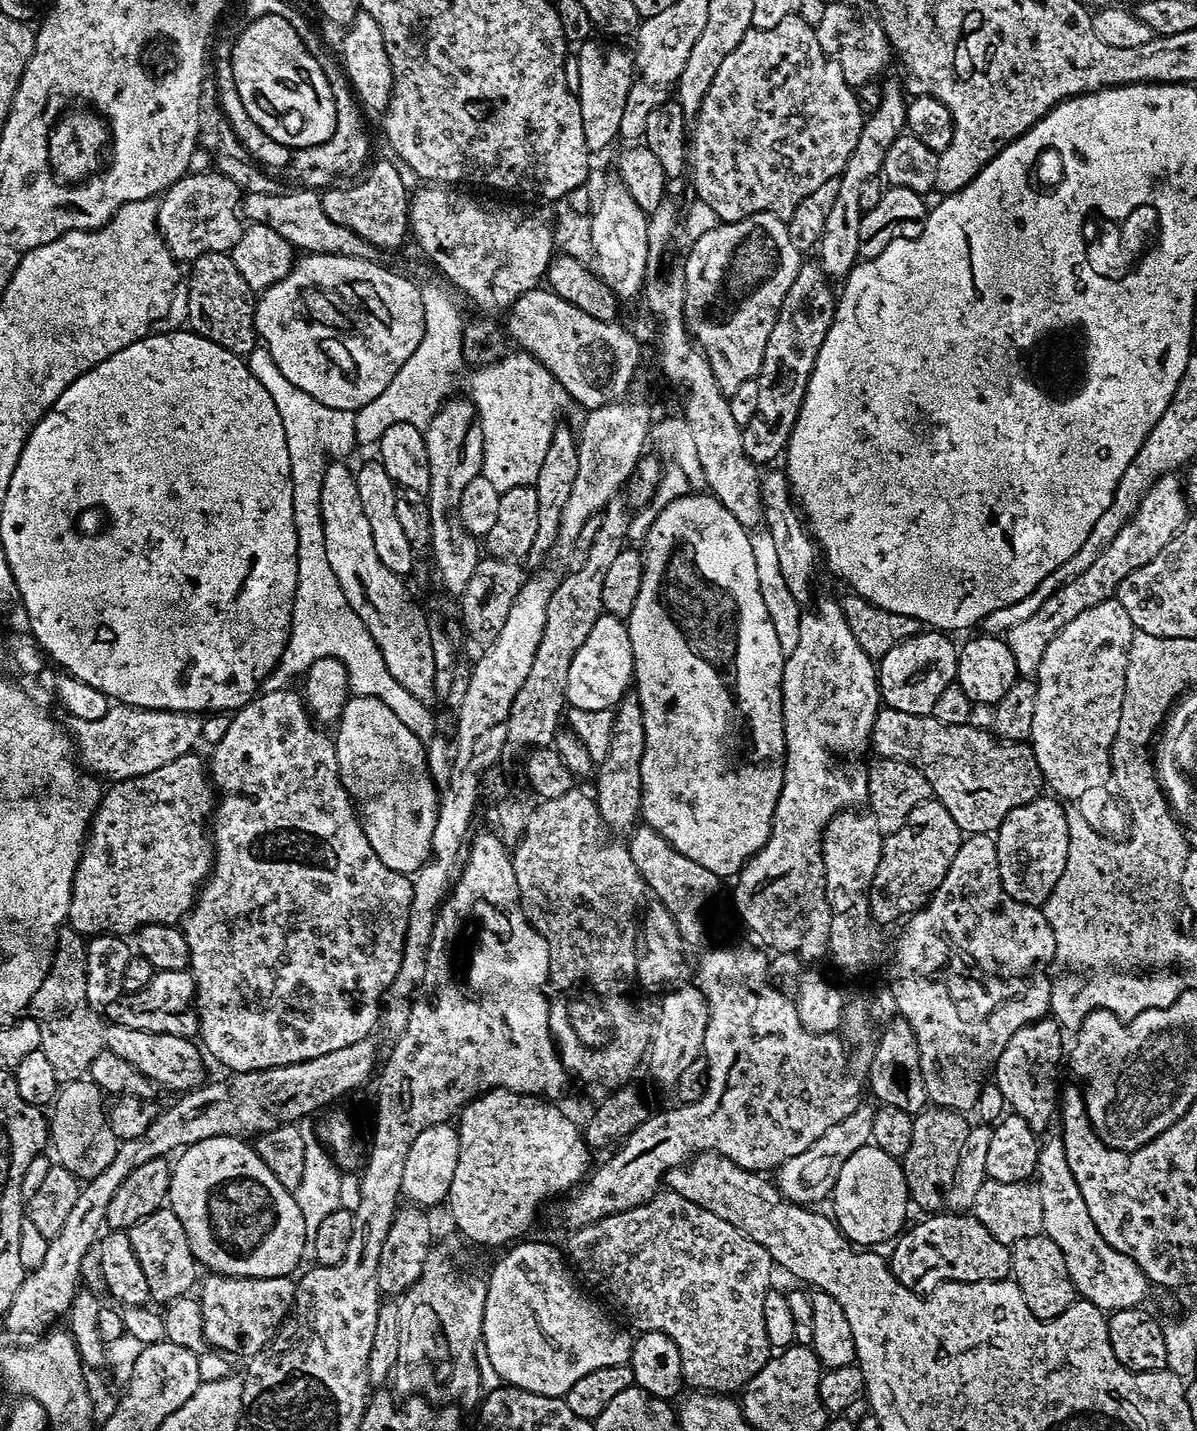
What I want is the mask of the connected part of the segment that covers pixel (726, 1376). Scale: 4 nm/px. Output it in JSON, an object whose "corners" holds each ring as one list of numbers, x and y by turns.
{"corners":[[666,1188,657,1191,651,1199,638,1207,632,1207,630,1210,604,1216,598,1222,575,1229,571,1235,566,1252,574,1268,574,1263,576,1263,577,1269,575,1268,575,1271,579,1273,582,1280,582,1275,584,1275,585,1281,583,1280,583,1283,589,1289,597,1288,636,1327,635,1331,637,1333,661,1332,666,1334,666,1338,672,1339,674,1346,678,1346,678,1354,682,1354,683,1383,687,1387,689,1384,689,1389,713,1394,739,1393,750,1382,750,1378,754,1378,754,1374,758,1374,758,1370,762,1370,762,1366,766,1366,766,1362,773,1355,774,1350,766,1338,766,1322,762,1319,762,1306,765,1302,766,1294,773,1287,772,1272,774,1273,774,1265,770,1254,765,1248,758,1246,758,1242,754,1242,749,1236,742,1234,730,1222,723,1221,718,1215,711,1214,708,1210,703,1209,702,1206,697,1206,694,1202,690,1202,689,1199,682,1198,680,1194,672,1191,672,1189]]}

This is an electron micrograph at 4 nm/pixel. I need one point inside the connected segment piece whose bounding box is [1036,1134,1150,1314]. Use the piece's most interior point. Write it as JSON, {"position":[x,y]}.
{"position":[1112,1282]}

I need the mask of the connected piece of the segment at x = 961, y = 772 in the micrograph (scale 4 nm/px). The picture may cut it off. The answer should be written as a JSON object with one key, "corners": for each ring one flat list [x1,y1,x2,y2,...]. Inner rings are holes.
{"corners":[[884,706,876,713,870,748,877,757,894,758,910,762,926,778,932,787,935,799,950,810,950,818,958,822,961,833,973,832,995,833,1002,826,1006,814,1026,802,1035,800,1041,795,1045,787,1044,775,1040,773,1038,762,1032,753,1031,743,1028,742,1001,742,991,731,982,728,973,728,971,724,962,726,946,726,938,722,931,715,919,716,918,714,902,714,902,710]]}

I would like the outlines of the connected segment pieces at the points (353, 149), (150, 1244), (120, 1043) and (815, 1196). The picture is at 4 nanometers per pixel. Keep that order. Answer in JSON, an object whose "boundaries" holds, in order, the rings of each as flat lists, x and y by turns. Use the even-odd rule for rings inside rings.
{"boundaries":[[[343,74,340,80,332,80,330,76,327,82,335,104,334,134,318,146,295,149,289,155,288,165,284,170,284,174,287,174,294,184,307,188,324,188,331,185,336,176,348,172,359,173,365,167,364,162,370,150,370,142,362,118,363,111,361,105,355,100,347,76]],[[171,1207,159,1208,154,1214,139,1220,130,1229,130,1235,132,1245,135,1246,140,1261,144,1264,144,1273,148,1276,150,1294,155,1303,167,1306,179,1296,189,1295,197,1287,198,1265,190,1250,190,1238,186,1238,186,1229,178,1219,178,1214,172,1212]],[[109,1023,104,1030,104,1047,114,1054,122,1054,126,1062,137,1068,153,1085,173,1088,183,1094,205,1083,202,1048,195,1039,174,1034,154,1034,146,1030,130,1030,130,1026]],[[861,1102,838,1126,830,1126,814,1146,802,1150,794,1158,784,1161,774,1172,774,1183,779,1188,780,1193,791,1204,802,1204,805,1206,816,1206,819,1200,827,1201,832,1195,832,1188,836,1185,838,1170,842,1170,842,1162,854,1154,862,1146,866,1146,872,1139,872,1127,874,1126,874,1114,876,1108,868,1105,868,1102]]]}

